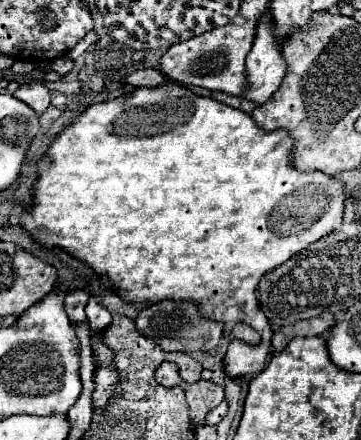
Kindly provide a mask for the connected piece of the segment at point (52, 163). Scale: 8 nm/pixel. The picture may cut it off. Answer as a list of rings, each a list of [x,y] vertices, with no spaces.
[[[166,82],[166,84],[154,86],[154,88],[136,88],[132,94],[124,94],[124,96],[120,96],[120,98],[114,98],[114,100],[108,100],[108,102],[100,102],[100,104],[92,104],[92,106],[88,106],[88,108],[86,108],[86,110],[84,110],[84,112],[82,112],[82,114],[80,114],[70,126],[66,126],[58,136],[54,136],[54,138],[50,140],[46,154],[38,160],[38,178],[36,178],[36,182],[34,182],[34,190],[32,190],[32,208],[30,208],[28,212],[24,212],[20,224],[22,224],[22,228],[24,228],[24,230],[26,230],[36,242],[40,242],[42,246],[48,246],[48,248],[60,248],[60,250],[68,252],[70,256],[74,256],[76,260],[80,260],[84,266],[92,268],[92,270],[102,278],[102,284],[104,284],[108,290],[114,290],[114,292],[116,292],[120,298],[124,298],[126,302],[134,302],[134,304],[156,304],[156,302],[162,302],[162,300],[192,300],[192,302],[200,308],[202,318],[208,318],[208,320],[220,320],[220,322],[224,324],[224,332],[226,332],[226,334],[230,334],[230,330],[232,330],[232,326],[234,326],[236,322],[246,322],[246,324],[252,326],[256,332],[260,332],[260,336],[262,336],[262,344],[258,344],[258,346],[250,346],[250,344],[246,344],[246,342],[232,340],[232,344],[228,346],[228,352],[226,352],[226,356],[224,356],[224,374],[226,374],[228,378],[256,376],[258,372],[264,370],[264,366],[266,366],[266,358],[268,358],[268,354],[270,354],[270,346],[272,346],[272,344],[270,344],[270,340],[272,340],[272,326],[270,326],[268,318],[258,310],[256,286],[258,286],[260,278],[262,278],[268,270],[278,268],[284,260],[290,260],[296,252],[304,250],[308,244],[316,242],[318,238],[326,236],[330,230],[336,230],[336,228],[342,224],[342,210],[344,210],[344,184],[342,184],[342,182],[336,182],[332,176],[326,176],[326,174],[320,174],[320,172],[308,172],[308,174],[300,174],[300,172],[296,172],[296,170],[290,166],[290,162],[288,162],[288,158],[290,158],[290,150],[292,150],[292,138],[290,138],[288,132],[284,132],[284,130],[264,132],[264,130],[260,130],[260,128],[256,126],[256,122],[252,120],[250,114],[240,112],[240,110],[230,108],[230,106],[224,106],[222,102],[216,102],[216,100],[212,100],[212,98],[196,96],[196,94],[192,94],[192,92],[190,92],[188,88],[184,88],[184,86],[178,86],[178,84],[174,84],[174,82]]]

